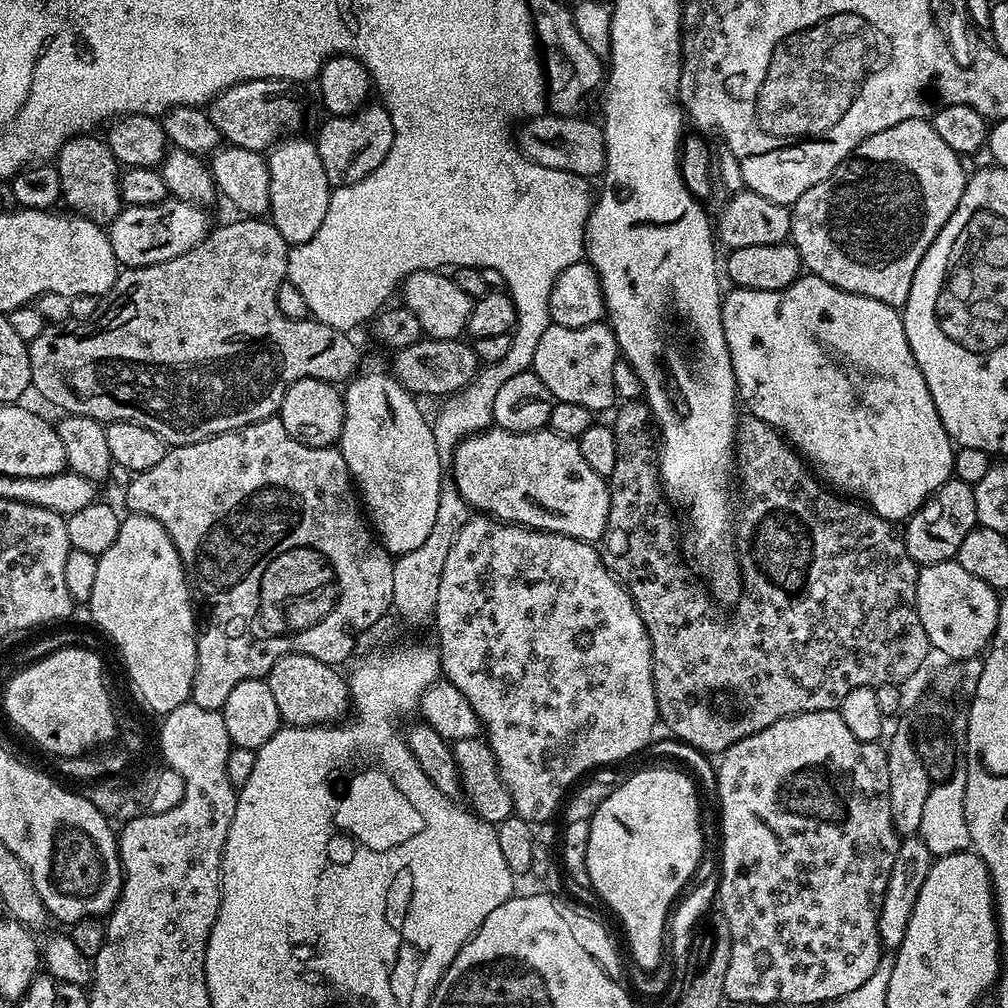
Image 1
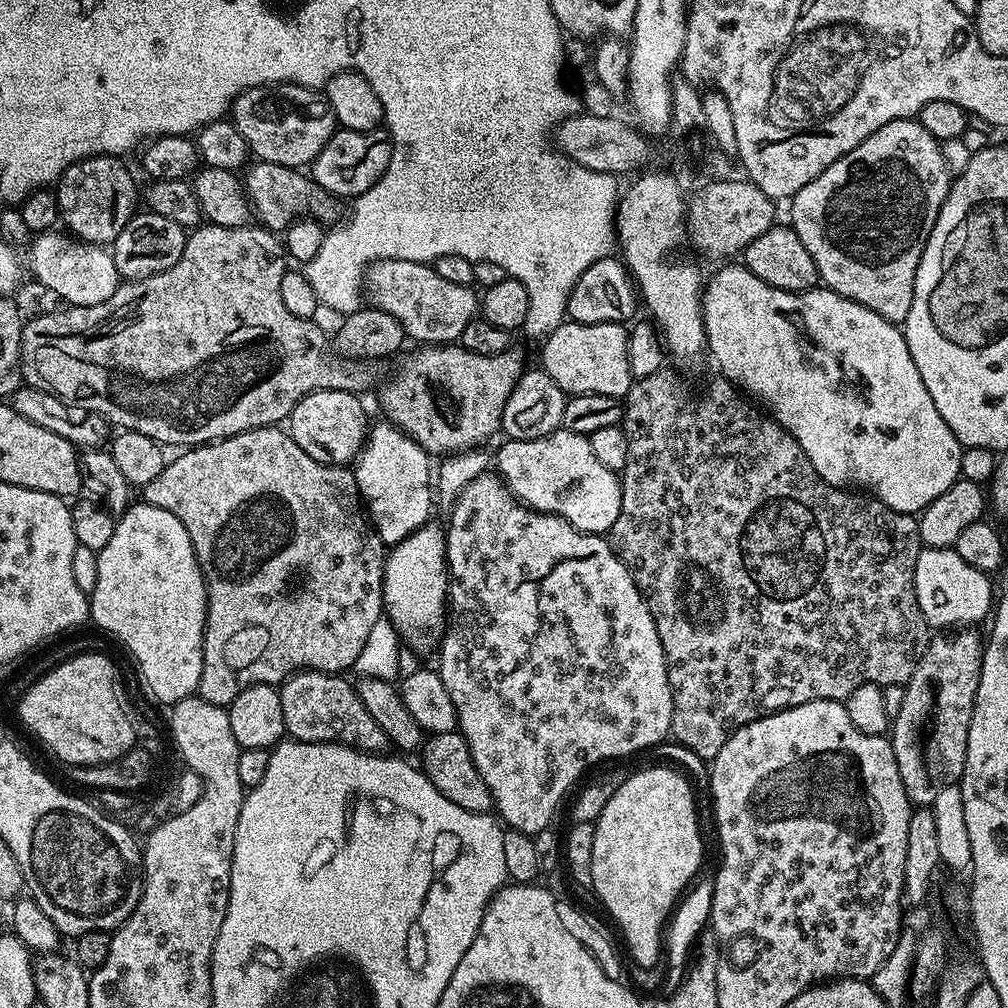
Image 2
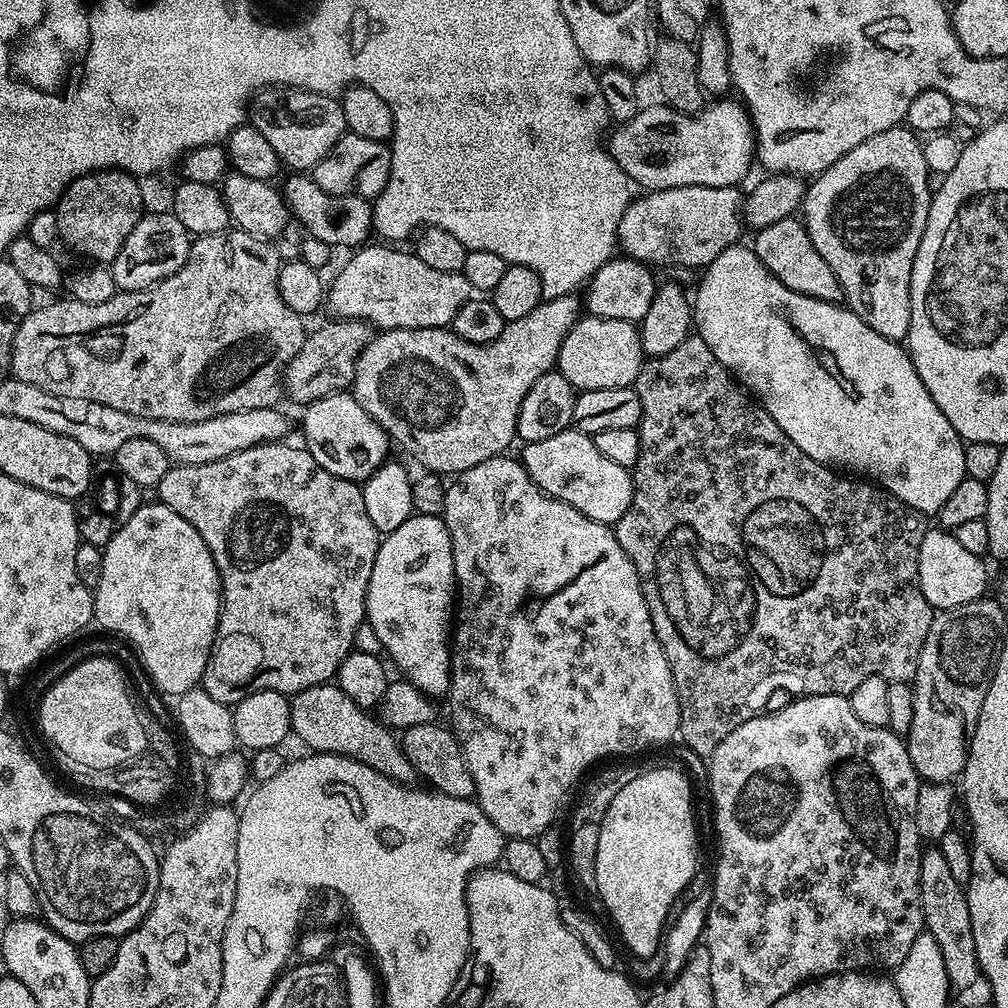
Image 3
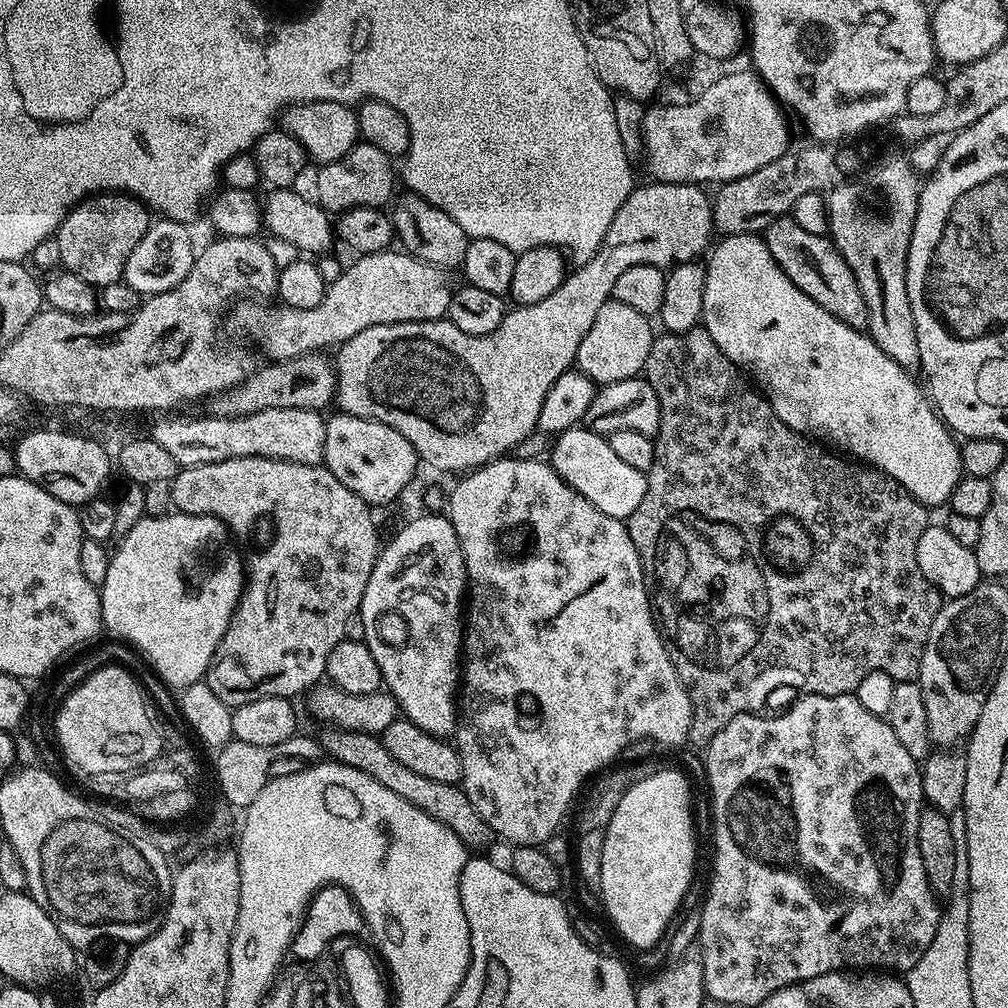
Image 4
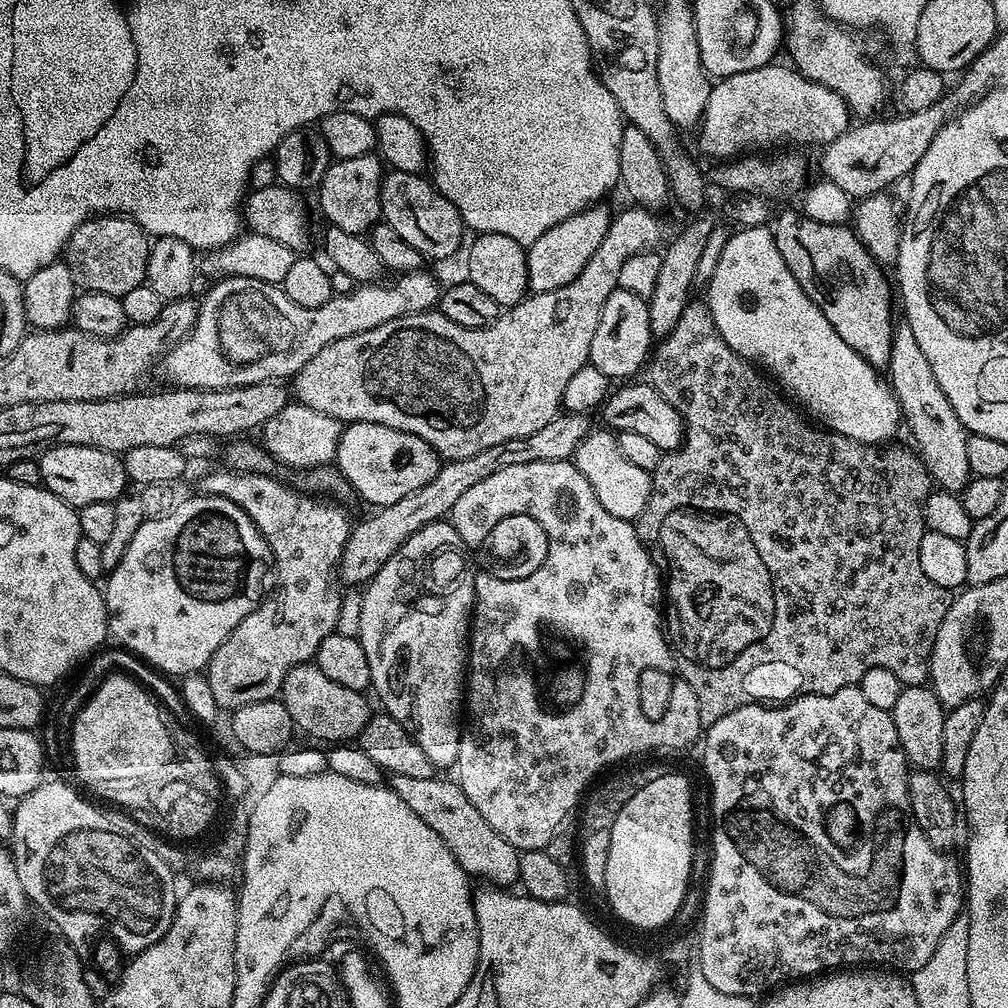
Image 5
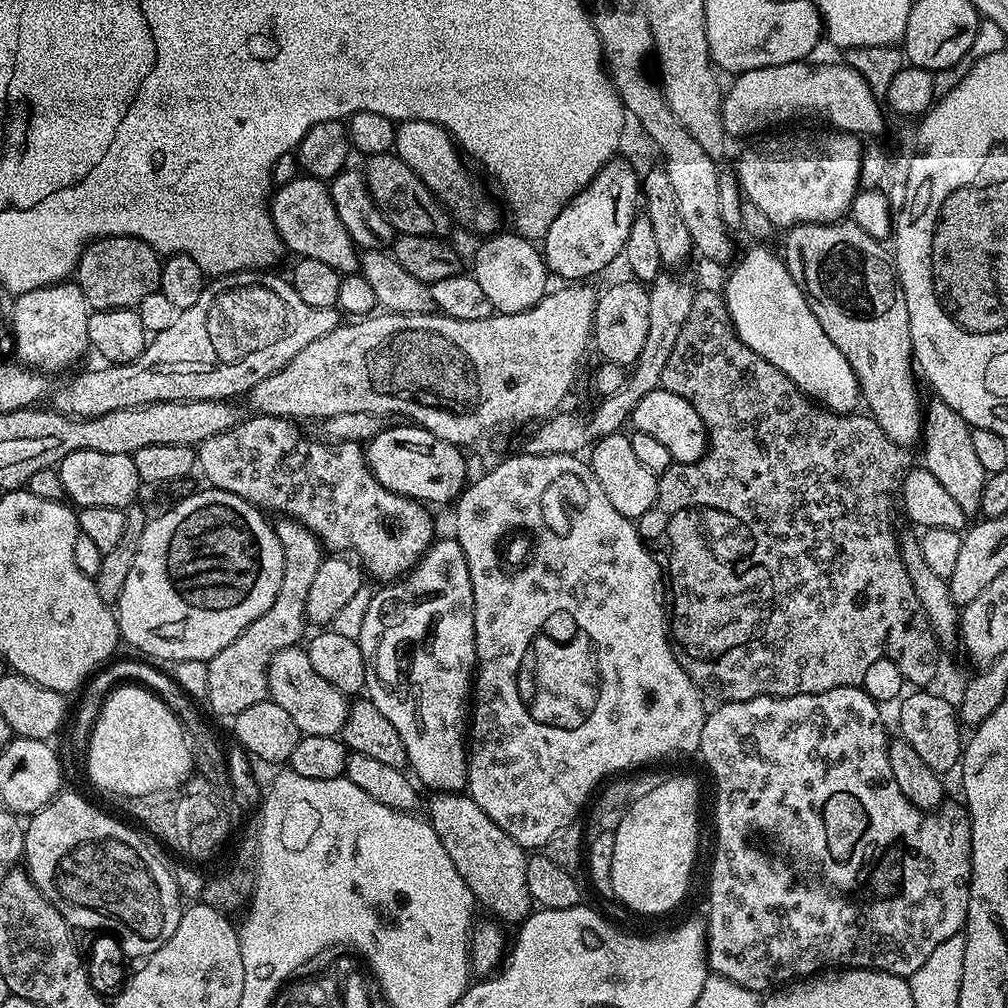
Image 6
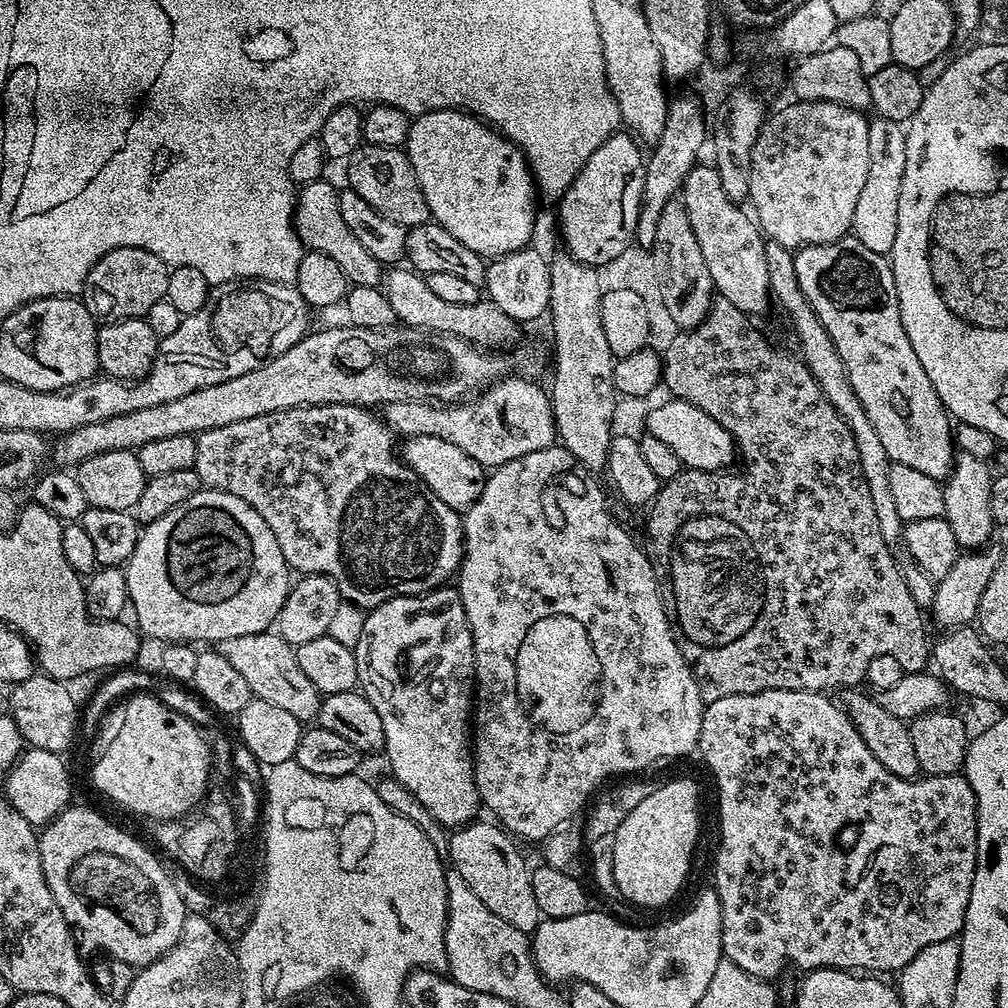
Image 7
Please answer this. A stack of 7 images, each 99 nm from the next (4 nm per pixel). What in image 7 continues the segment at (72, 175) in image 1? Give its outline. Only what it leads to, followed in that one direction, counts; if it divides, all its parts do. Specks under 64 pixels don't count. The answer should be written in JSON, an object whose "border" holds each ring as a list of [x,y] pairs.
{"border":[[[145,248],[110,250],[110,254],[98,258],[98,262],[94,262],[94,266],[86,278],[82,293],[86,310],[90,310],[90,314],[97,322],[138,320],[147,317],[150,306],[154,306],[154,302],[166,297],[166,282],[168,281],[169,271],[168,265],[162,262],[162,258],[154,258],[154,254],[150,254],[150,250]]]}

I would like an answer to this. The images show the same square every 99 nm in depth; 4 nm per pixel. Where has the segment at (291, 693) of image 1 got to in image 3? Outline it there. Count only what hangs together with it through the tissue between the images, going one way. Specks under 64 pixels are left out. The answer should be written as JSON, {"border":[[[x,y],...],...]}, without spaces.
{"border":[[[335,682],[310,686],[306,690],[295,693],[290,700],[290,722],[292,723],[291,735],[297,736],[308,747],[305,749],[313,753],[325,756],[345,756],[354,762],[362,762],[362,766],[370,766],[370,770],[378,770],[378,774],[399,784],[412,786],[417,783],[416,771],[414,766],[410,766],[397,733],[388,725],[383,724],[369,709],[359,708],[354,702],[350,702],[350,698],[346,698],[340,685]]]}

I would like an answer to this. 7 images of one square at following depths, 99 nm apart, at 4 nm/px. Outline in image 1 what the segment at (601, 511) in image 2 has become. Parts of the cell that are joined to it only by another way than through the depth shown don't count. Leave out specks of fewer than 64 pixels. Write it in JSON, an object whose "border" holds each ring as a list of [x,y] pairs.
{"border":[[[491,427],[485,431],[477,432],[475,436],[464,437],[464,443],[456,449],[454,459],[451,461],[451,479],[456,488],[461,492],[462,498],[472,510],[485,516],[492,517],[493,520],[503,520],[505,524],[518,524],[521,528],[535,528],[537,532],[557,532],[570,538],[578,538],[589,542],[596,542],[603,537],[608,525],[608,515],[610,514],[610,494],[608,493],[608,481],[603,476],[594,474],[590,470],[590,465],[586,463],[586,458],[582,458],[582,450],[579,443],[573,437],[559,436],[551,430],[541,430],[538,432],[507,432],[504,428]]]}

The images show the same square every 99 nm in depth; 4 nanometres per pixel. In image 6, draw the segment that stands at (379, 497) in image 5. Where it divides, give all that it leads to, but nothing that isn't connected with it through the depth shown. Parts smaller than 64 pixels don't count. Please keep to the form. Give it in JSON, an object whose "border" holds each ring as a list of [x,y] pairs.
{"border":[[[419,426],[407,427],[381,427],[380,433],[367,441],[366,455],[376,479],[399,496],[410,496],[428,506],[451,505],[464,491],[469,479],[468,464],[460,453],[463,451],[457,445],[430,434],[430,430]]]}

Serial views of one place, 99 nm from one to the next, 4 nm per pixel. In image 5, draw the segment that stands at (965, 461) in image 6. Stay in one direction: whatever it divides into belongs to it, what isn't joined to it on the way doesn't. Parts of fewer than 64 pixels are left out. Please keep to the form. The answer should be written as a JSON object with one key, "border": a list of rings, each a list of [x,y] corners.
{"border":[[[906,322],[897,323],[893,327],[886,376],[893,394],[896,395],[896,401],[900,404],[903,423],[920,443],[918,455],[929,476],[945,492],[963,492],[973,477],[966,455],[966,442],[970,433],[958,414],[954,414],[950,398],[946,398],[942,386],[938,386],[938,378],[934,378],[934,370],[930,370],[926,353],[922,351],[922,346],[918,346],[918,338],[914,338],[914,330],[910,330]]]}

